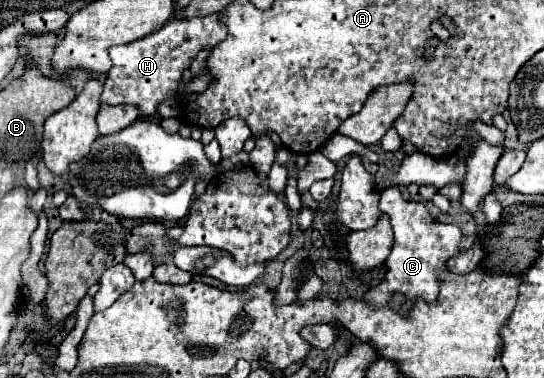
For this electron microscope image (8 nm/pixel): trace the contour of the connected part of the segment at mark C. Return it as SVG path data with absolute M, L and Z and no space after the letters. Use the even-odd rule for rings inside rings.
M388 187L382 191L380 209L388 213L392 229L394 229L394 245L386 259L386 277L378 287L372 287L366 291L364 299L372 305L384 305L388 297L394 295L394 291L402 291L408 297L408 305L402 307L402 313L408 311L410 303L414 299L426 299L434 301L438 295L438 281L434 277L434 271L446 269L446 259L458 253L458 241L462 237L460 229L456 225L442 225L434 219L430 219L428 209L422 203L406 201L398 187Z

